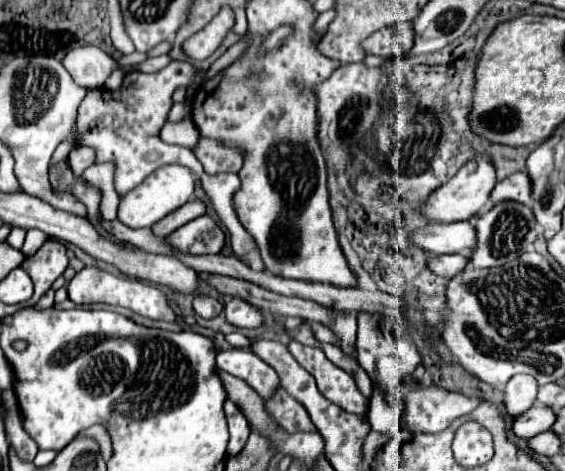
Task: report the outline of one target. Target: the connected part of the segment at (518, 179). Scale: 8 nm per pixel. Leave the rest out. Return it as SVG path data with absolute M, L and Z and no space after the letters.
M524 172L510 174L508 178L500 180L494 190L490 192L490 206L496 206L500 202L520 202L524 206L530 206L530 178L524 176Z

